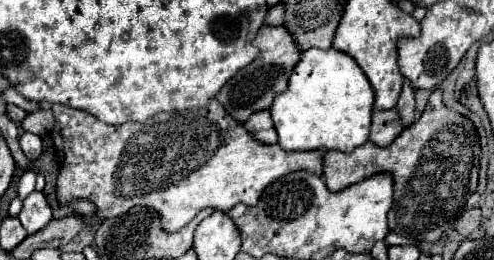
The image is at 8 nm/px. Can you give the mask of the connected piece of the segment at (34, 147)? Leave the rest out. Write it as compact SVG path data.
M24 133L20 137L20 147L28 159L38 159L42 155L42 139L34 133Z

